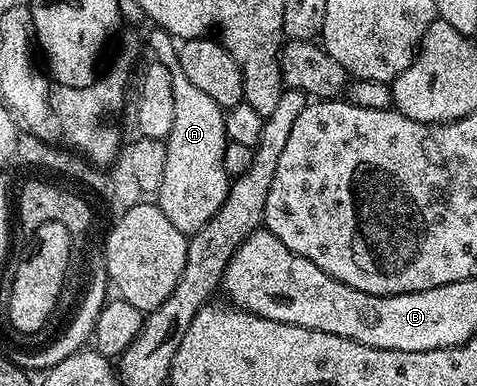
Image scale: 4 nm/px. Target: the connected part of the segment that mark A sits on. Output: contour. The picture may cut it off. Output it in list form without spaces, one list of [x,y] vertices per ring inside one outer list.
[[[179,70],[173,72],[171,102],[171,130],[164,139],[167,162],[164,163],[163,182],[159,182],[159,190],[155,193],[155,203],[167,214],[171,226],[192,234],[221,209],[228,196],[231,177],[225,169],[225,147],[231,141],[225,132],[223,109]]]

